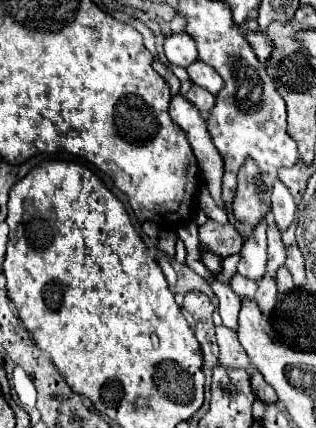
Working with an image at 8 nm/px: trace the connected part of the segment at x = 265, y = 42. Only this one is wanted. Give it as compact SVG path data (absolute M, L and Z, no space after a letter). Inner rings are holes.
M247 32L245 38L247 38L247 42L251 44L251 48L253 48L253 52L257 54L257 58L259 58L261 62L265 62L265 60L269 58L269 54L271 54L271 48L273 48L273 44L271 44L269 38L267 38L267 34L265 34L265 32Z

